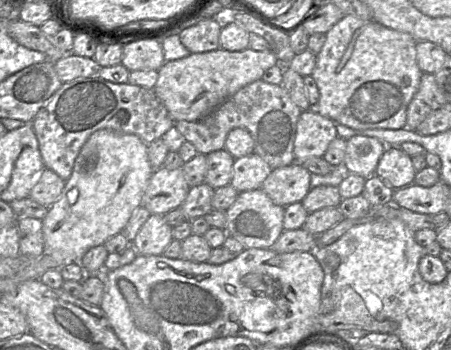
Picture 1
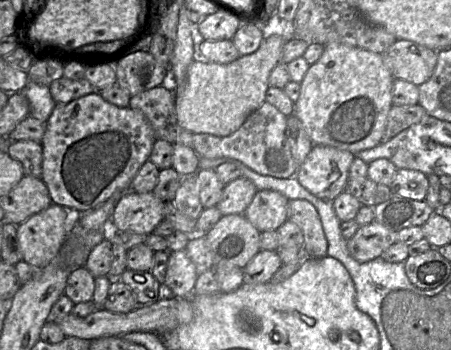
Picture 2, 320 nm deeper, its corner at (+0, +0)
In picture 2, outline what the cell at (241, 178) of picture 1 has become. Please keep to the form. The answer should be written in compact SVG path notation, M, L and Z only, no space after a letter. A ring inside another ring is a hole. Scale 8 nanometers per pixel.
M240 176L224 186L221 200L216 206L222 216L243 214L257 191L258 189L251 180Z

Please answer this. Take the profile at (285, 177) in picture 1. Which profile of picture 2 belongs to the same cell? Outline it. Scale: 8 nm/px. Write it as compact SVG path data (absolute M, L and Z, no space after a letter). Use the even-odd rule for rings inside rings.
M258 190L244 215L259 232L277 230L288 219L288 200L274 190Z

